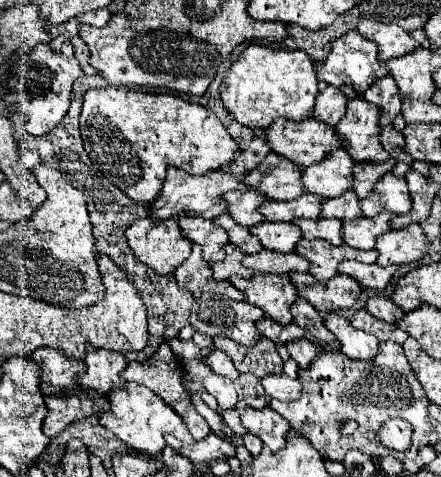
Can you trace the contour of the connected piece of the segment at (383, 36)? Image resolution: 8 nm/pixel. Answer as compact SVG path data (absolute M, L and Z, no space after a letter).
M362 18L358 22L356 30L364 38L376 42L382 62L388 58L400 58L404 54L410 54L420 46L416 40L412 40L412 36L404 28L400 28L396 24L386 24L386 22Z

